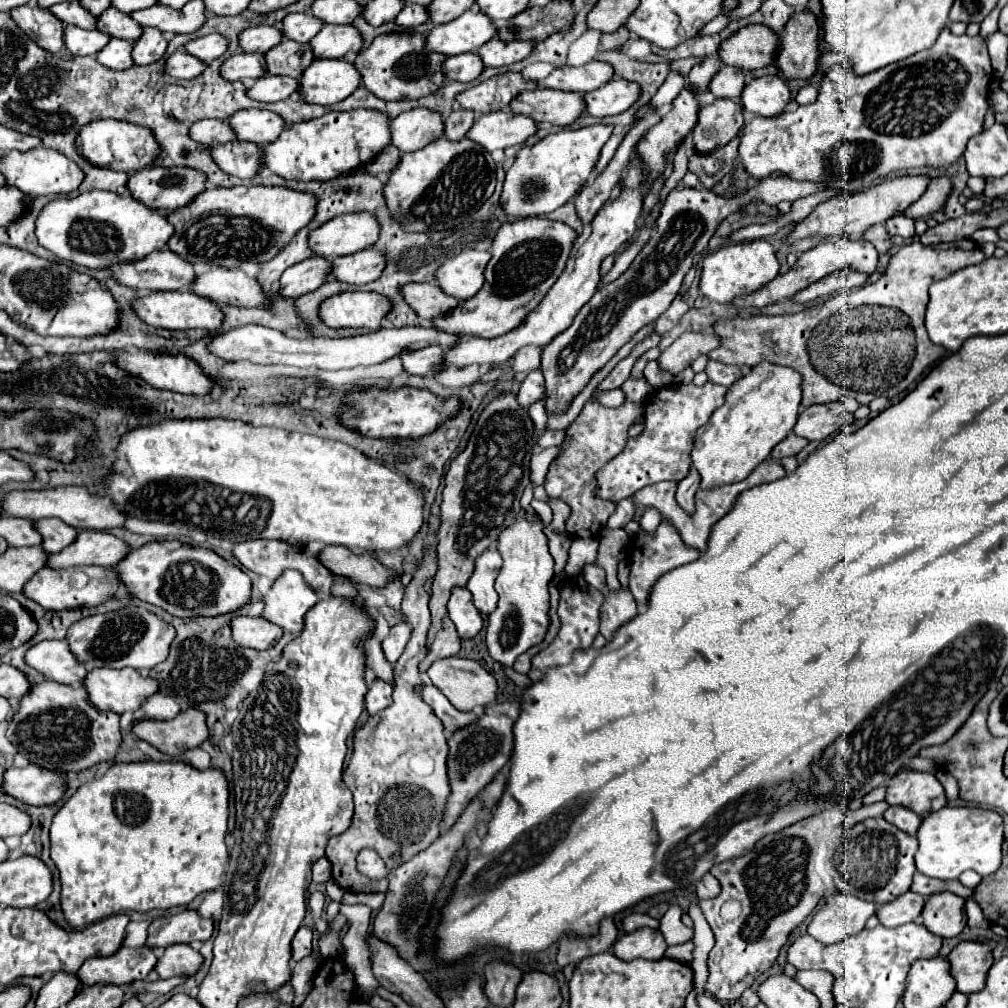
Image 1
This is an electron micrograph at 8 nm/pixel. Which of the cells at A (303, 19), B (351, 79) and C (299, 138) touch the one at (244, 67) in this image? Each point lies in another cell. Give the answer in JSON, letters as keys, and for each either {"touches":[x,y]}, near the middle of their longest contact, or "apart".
{"A":"apart","B":"apart","C":"apart"}

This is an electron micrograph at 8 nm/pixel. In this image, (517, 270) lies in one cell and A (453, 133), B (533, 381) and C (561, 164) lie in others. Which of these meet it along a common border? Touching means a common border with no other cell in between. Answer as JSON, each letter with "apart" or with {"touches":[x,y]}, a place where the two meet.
{"A":"apart","B":"apart","C":{"touches":[526,217]}}

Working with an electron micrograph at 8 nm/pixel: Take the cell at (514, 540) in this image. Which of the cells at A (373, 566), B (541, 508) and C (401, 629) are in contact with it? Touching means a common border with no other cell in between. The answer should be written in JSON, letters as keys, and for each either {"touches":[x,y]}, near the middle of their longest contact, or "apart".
{"A":"apart","B":{"touches":[541,519]},"C":"apart"}

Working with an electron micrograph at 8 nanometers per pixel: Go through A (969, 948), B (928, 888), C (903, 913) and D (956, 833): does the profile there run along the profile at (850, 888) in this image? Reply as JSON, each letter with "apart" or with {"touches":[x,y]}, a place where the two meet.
{"A":"apart","B":{"touches":[912,879]},"C":{"touches":[894,898]},"D":{"touches":[916,852]}}

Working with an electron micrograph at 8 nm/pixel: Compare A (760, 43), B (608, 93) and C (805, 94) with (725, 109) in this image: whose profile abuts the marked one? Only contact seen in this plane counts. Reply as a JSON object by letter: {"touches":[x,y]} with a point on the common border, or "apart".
{"A":"apart","B":"apart","C":"apart"}

